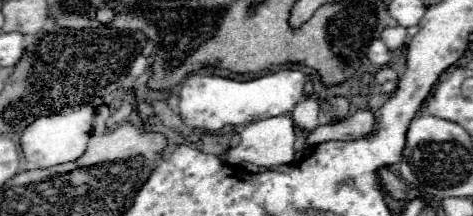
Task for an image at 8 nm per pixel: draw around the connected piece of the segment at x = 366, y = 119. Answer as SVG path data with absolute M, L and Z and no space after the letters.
M359 110L353 116L347 116L343 120L333 120L329 124L317 126L311 130L305 138L305 148L315 148L321 142L327 140L357 140L367 136L371 128L375 126L375 116L371 110Z

